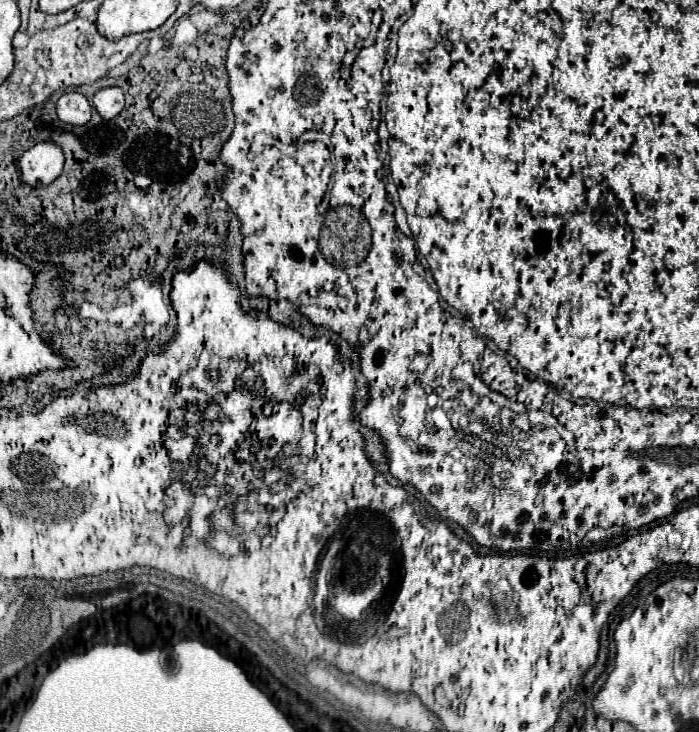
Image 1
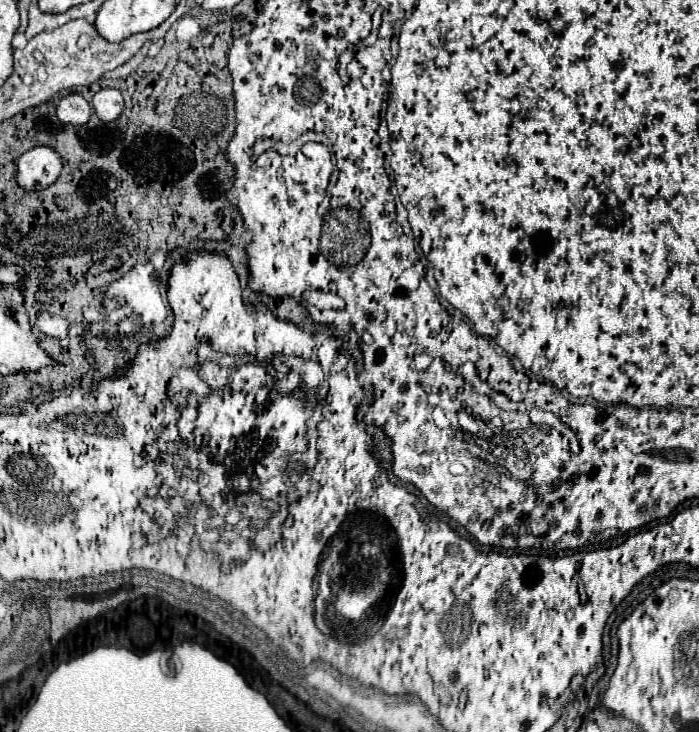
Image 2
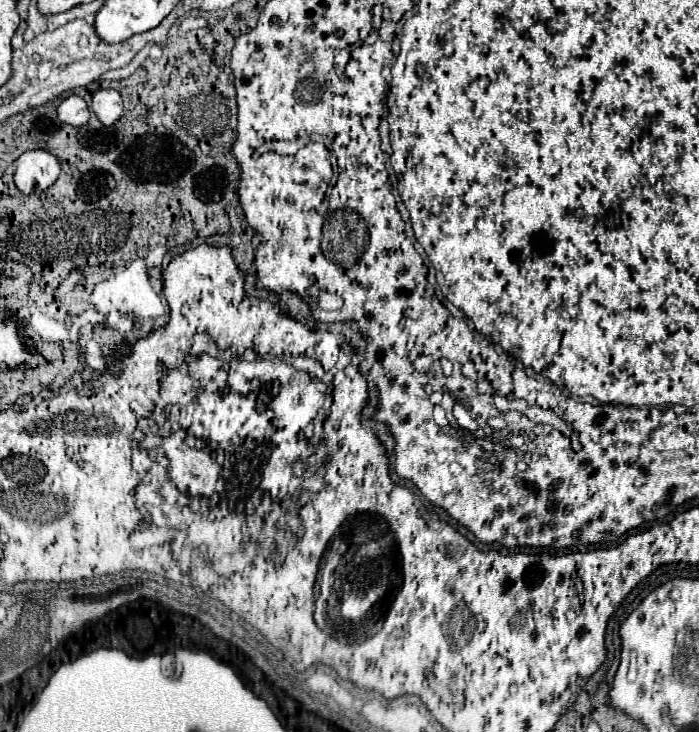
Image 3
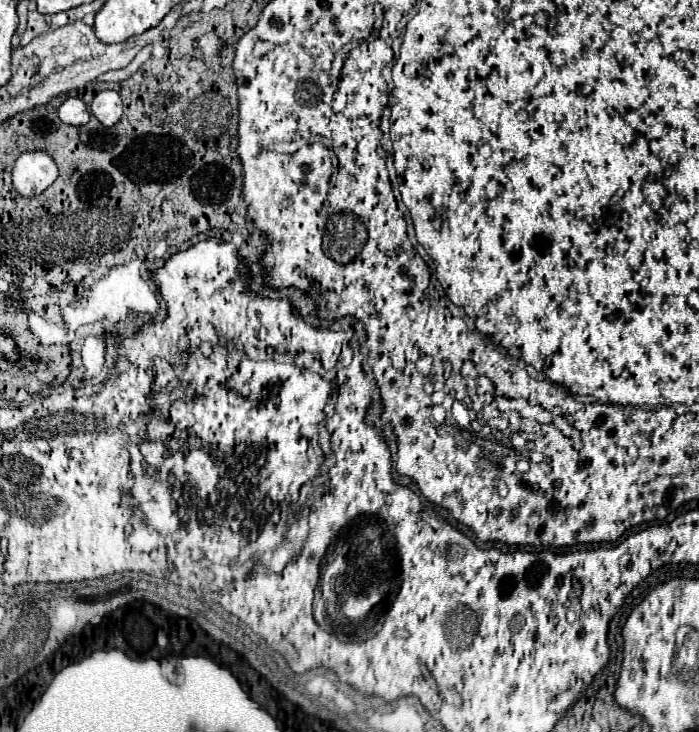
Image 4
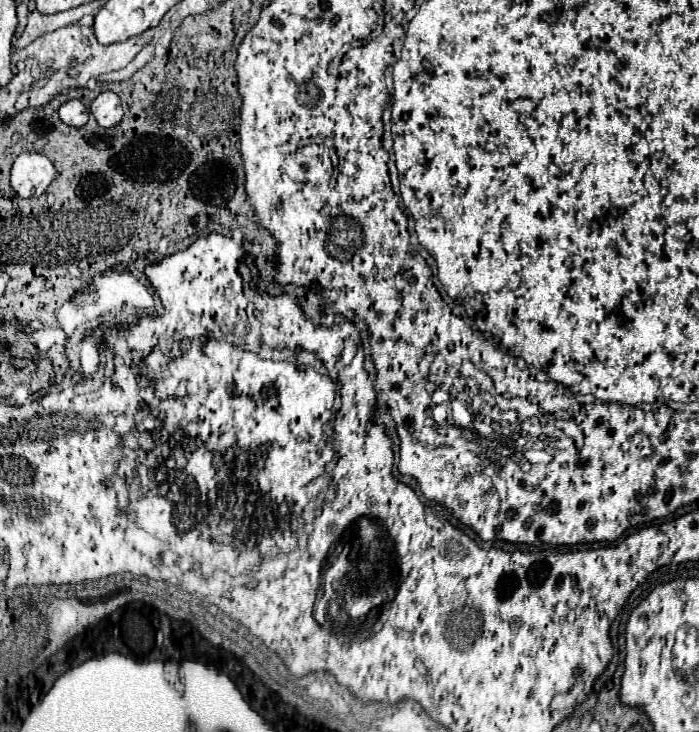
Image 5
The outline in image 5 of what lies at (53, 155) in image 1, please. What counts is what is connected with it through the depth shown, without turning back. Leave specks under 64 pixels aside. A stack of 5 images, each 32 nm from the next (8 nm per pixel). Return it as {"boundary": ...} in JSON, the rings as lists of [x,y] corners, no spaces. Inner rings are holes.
{"boundary":[[[36,152],[20,154],[10,170],[10,186],[20,198],[40,196],[56,178],[54,164]]]}

